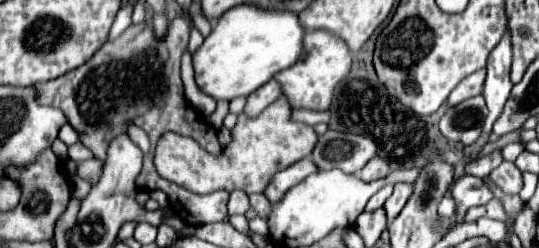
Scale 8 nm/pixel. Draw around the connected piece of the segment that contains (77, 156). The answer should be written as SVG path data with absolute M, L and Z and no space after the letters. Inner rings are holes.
M76 143L75 145L68 147L68 157L73 161L82 161L90 158L94 158L92 152L87 149L82 143Z

